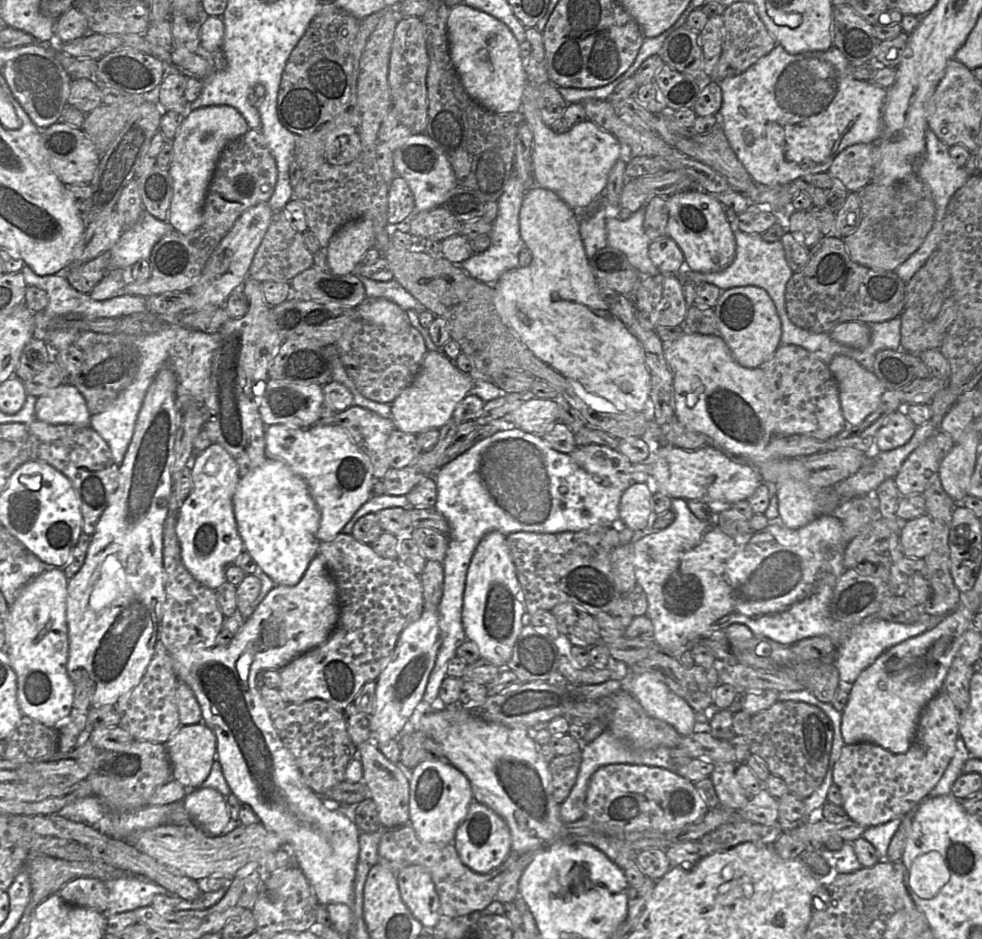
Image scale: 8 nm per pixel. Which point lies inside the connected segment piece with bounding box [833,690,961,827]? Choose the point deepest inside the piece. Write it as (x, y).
(877, 786)

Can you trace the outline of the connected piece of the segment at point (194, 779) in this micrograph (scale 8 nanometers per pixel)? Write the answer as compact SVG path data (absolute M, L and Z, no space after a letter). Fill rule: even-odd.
M204 723L181 725L165 744L172 766L172 778L185 789L195 789L205 781L216 759L216 737Z

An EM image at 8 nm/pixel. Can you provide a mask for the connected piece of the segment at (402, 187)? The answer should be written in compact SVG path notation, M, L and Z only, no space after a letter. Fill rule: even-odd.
M396 176L389 188L389 224L406 223L412 217L414 207L414 194L407 181L401 176Z

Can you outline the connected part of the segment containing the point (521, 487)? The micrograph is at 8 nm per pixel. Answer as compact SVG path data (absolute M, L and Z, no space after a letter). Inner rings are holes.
M519 428L499 431L440 467L435 473L437 500L435 509L448 521L448 547L442 562L444 583L438 607L441 645L429 675L422 705L433 707L439 701L439 689L447 677L447 666L456 649L467 639L462 625L462 606L466 576L473 553L487 533L498 531L505 536L514 532L560 533L578 532L591 528L616 526L619 522L619 503L623 491L610 485L609 479L596 477L574 462L569 454L552 449L541 436Z

